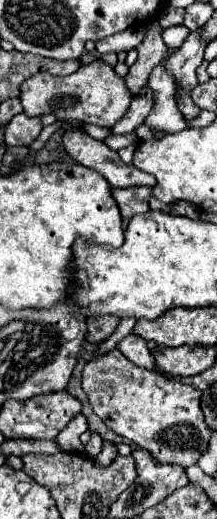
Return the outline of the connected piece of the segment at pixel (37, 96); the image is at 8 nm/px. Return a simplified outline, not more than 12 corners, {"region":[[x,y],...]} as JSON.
{"region":[[102,59],[68,77],[28,77],[28,117],[110,129],[128,111],[124,79]]}

